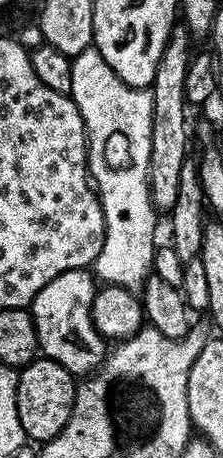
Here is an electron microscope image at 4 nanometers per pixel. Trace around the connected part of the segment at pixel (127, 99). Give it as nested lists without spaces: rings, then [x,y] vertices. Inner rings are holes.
[[[94,46],[86,47],[80,55],[71,61],[73,69],[73,85],[71,99],[83,118],[87,130],[87,170],[91,173],[91,181],[99,192],[99,204],[105,217],[105,241],[101,245],[101,253],[97,253],[93,271],[107,285],[142,288],[144,279],[152,274],[157,242],[155,243],[155,215],[157,208],[151,204],[151,194],[147,184],[149,173],[149,153],[151,152],[151,130],[153,129],[153,97],[150,90],[131,87],[101,57]]]

